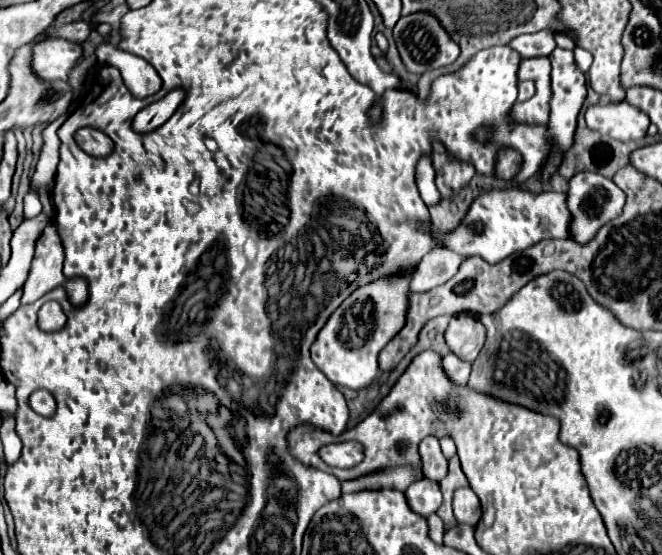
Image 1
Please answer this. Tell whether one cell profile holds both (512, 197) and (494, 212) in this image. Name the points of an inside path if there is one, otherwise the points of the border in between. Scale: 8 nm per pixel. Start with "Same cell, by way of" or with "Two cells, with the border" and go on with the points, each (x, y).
Same cell, by way of (498, 198)

